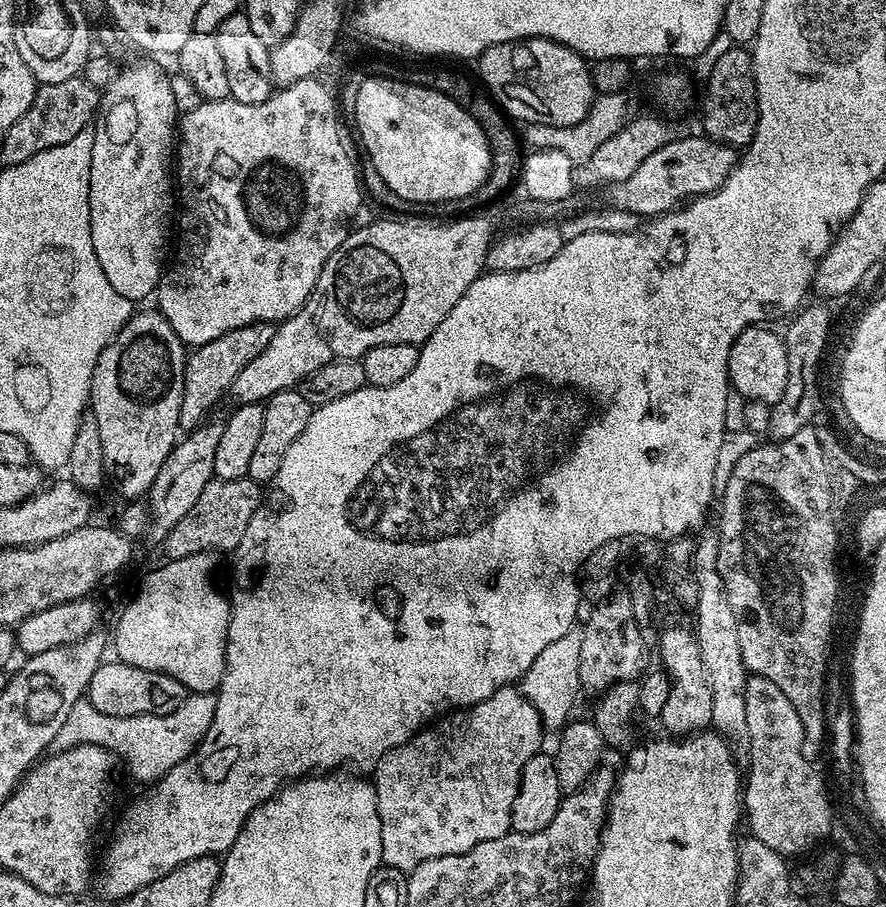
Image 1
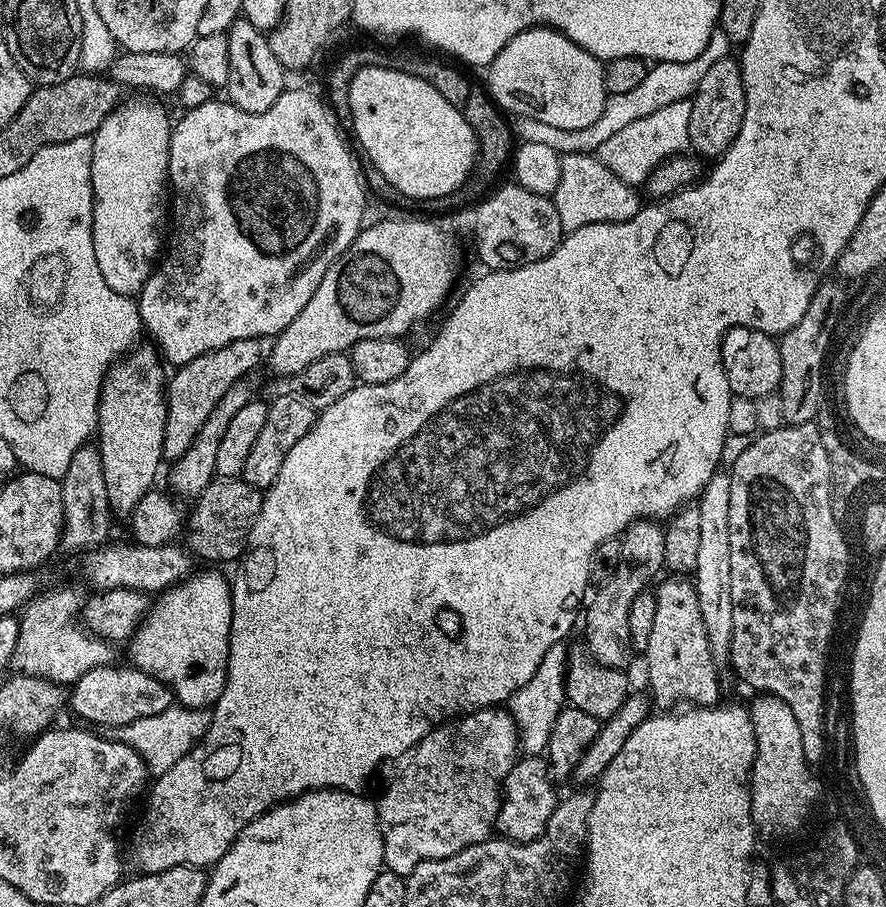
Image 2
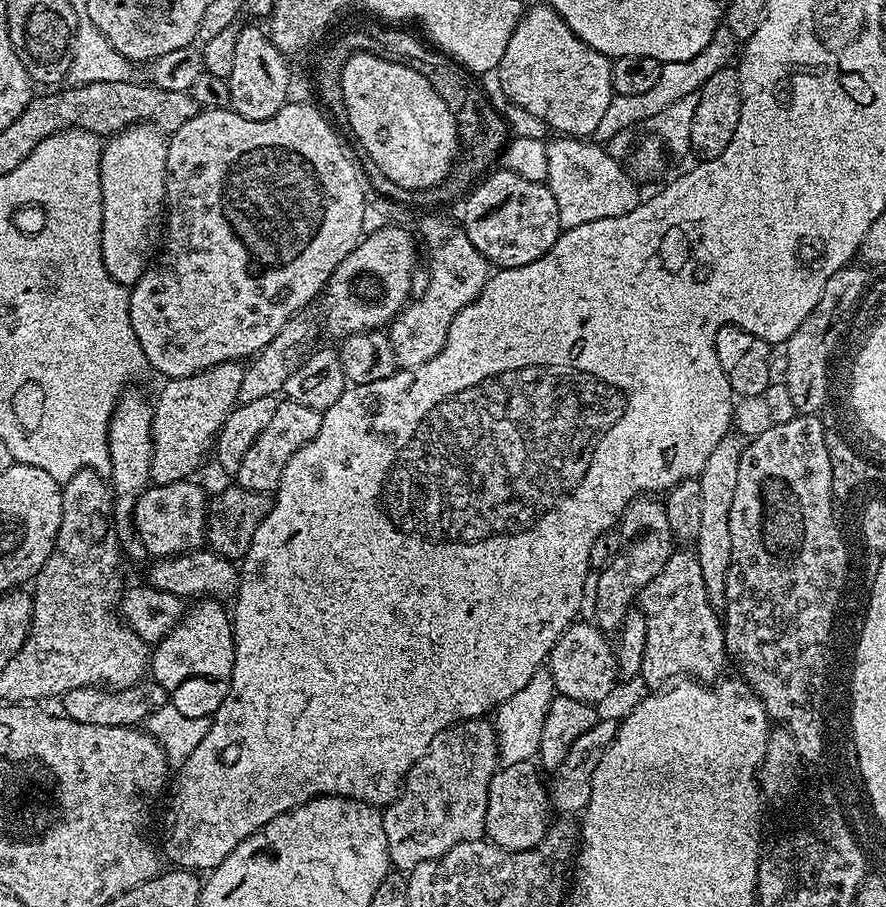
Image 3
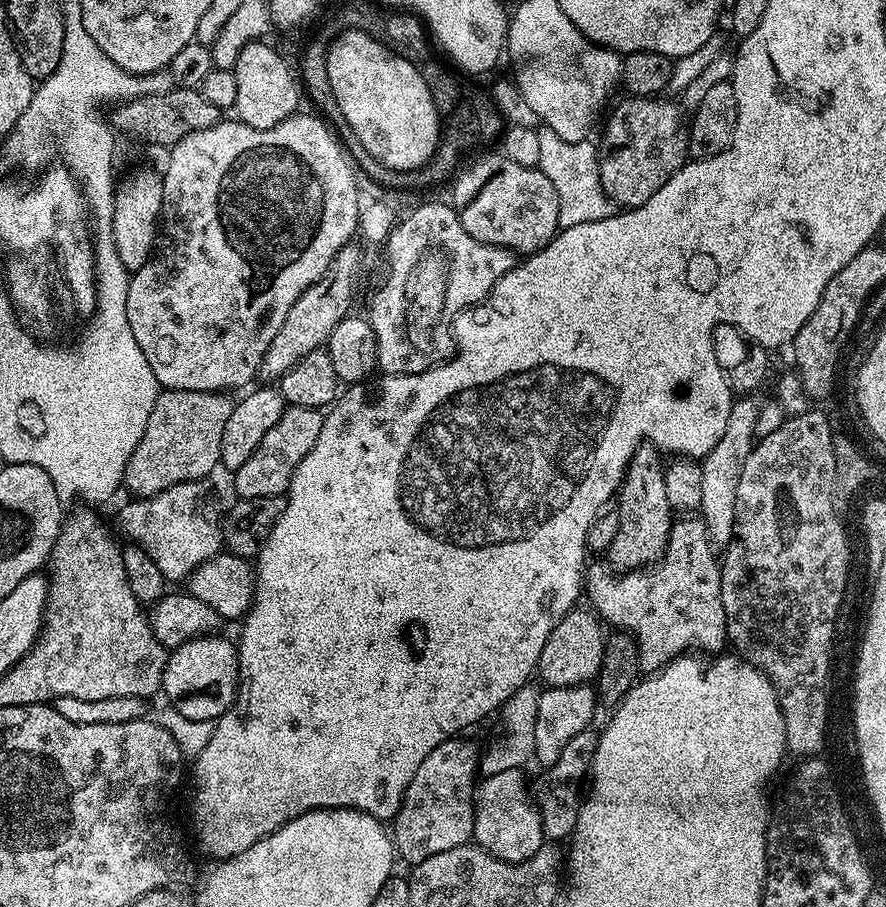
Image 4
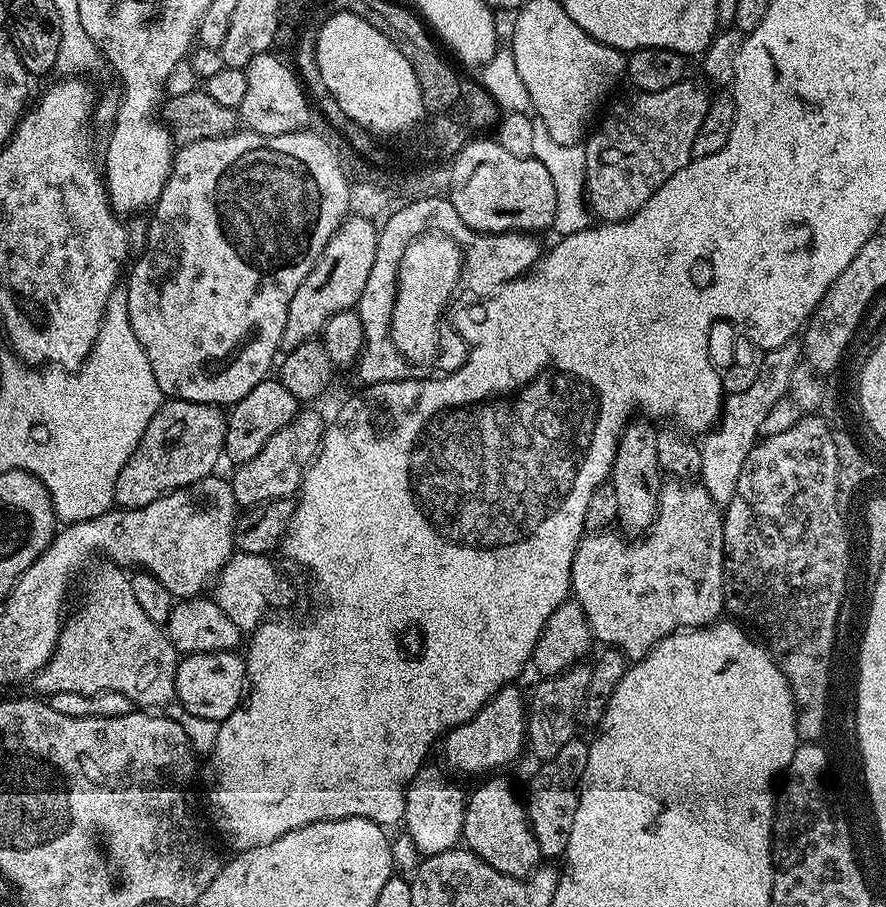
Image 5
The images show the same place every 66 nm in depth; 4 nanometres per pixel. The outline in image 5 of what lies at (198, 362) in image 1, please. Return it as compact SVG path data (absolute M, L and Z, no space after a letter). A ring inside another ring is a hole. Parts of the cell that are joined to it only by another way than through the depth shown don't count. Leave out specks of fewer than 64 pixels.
M165 399L154 414L154 418L150 418L150 426L146 426L134 454L130 454L126 466L122 466L118 474L118 482L114 486L115 503L121 508L150 506L150 502L174 490L185 488L202 478L213 475L217 471L216 463L224 456L224 435L227 425L225 413L215 404Z

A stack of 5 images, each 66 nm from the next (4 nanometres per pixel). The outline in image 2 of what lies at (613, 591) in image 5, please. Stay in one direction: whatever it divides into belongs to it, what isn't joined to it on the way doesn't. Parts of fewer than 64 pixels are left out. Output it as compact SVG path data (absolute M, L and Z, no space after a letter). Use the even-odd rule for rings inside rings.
M688 578L670 579L661 579L660 588L655 589L654 626L646 649L651 695L657 705L676 706L679 700L685 700L683 703L688 706L719 705L722 697L720 676L716 673L718 660L710 650L706 622L702 622L702 610L698 610L696 585Z

